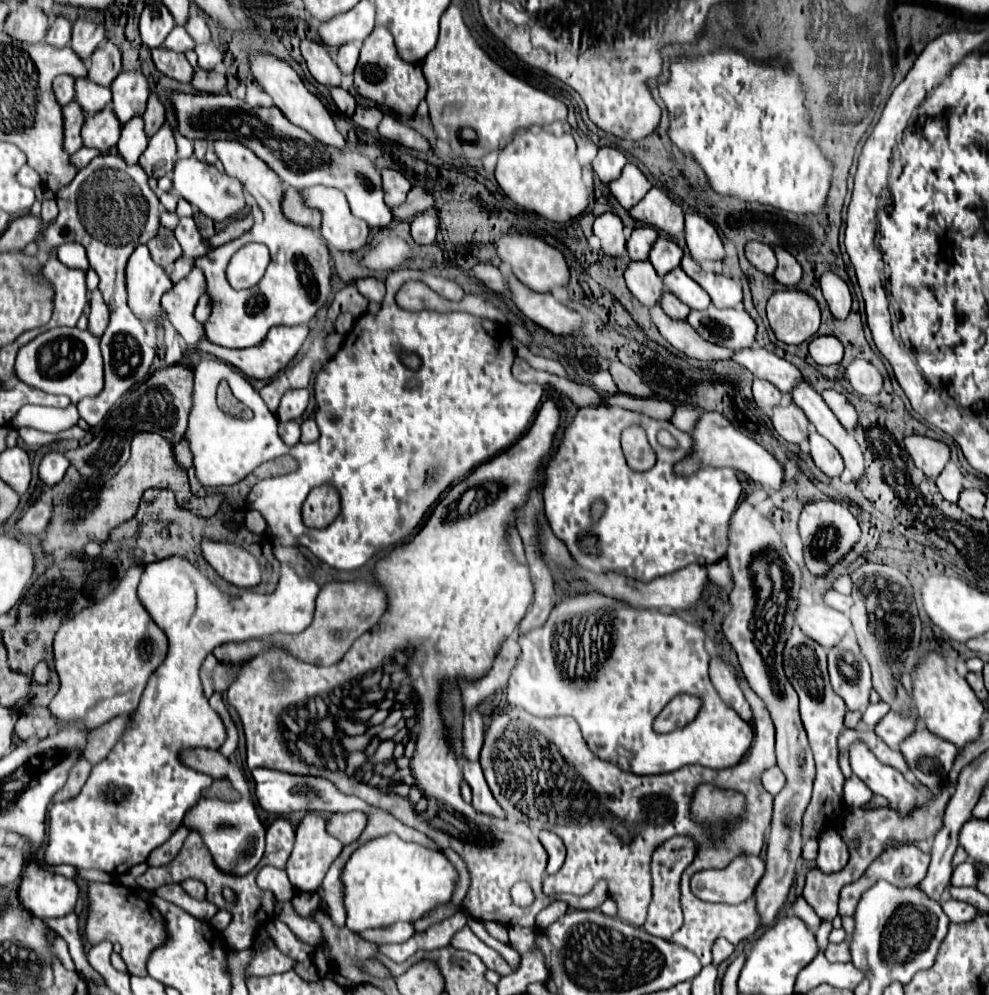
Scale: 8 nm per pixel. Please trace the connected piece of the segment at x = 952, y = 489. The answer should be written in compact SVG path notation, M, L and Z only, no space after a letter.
M949 461L945 465L945 469L941 471L939 477L935 477L935 485L939 487L941 495L951 501L951 503L957 503L957 497L959 497L959 491L965 487L963 483L963 475L961 471L957 469L957 465L953 461Z

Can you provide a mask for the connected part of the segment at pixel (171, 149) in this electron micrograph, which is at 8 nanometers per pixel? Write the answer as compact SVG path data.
M165 123L161 127L161 131L157 131L149 139L147 149L139 157L139 165L143 167L143 171L149 177L161 179L161 177L165 177L173 171L175 153L177 153L177 147L175 147L175 141L173 141L173 129L171 129L169 123Z

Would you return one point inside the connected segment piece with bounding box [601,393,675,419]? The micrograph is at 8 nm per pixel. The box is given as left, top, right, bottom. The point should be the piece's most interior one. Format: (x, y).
(655, 408)

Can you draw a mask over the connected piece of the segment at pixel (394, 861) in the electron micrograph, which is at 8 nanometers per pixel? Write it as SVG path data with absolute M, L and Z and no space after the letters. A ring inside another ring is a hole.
M395 833L369 839L351 853L341 871L347 927L365 931L389 927L397 921L415 923L437 905L451 901L455 881L457 871L443 853L427 851L417 843L407 843Z

